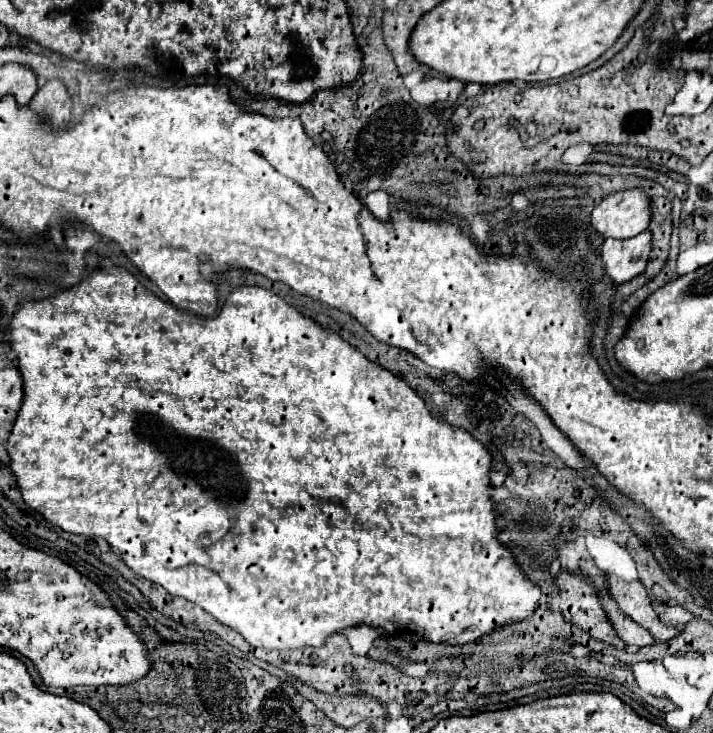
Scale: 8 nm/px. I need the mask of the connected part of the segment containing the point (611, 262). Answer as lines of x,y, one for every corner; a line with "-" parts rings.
645,230
635,238
629,240
615,240
607,238
601,246
601,260
609,278
615,284
629,282
631,278
639,276
649,260
651,254
651,232

